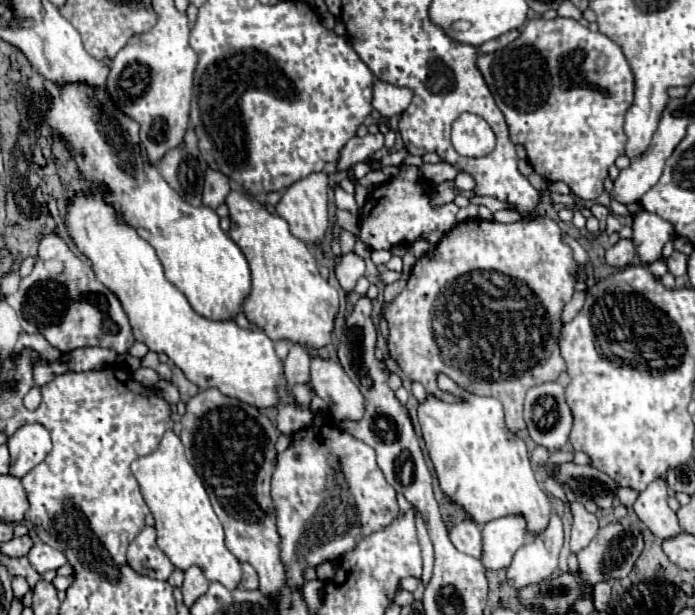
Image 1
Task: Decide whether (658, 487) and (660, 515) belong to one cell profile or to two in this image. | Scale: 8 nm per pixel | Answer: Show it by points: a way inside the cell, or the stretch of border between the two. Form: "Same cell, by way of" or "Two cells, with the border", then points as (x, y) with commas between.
Same cell, by way of (651, 507)

